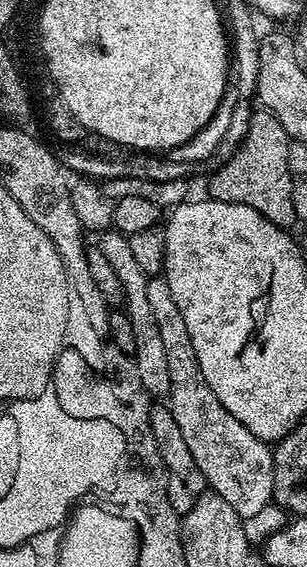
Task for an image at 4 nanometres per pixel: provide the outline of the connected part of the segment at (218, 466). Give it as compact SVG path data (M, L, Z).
M165 277L148 278L148 305L152 309L156 325L160 325L160 337L164 344L164 354L168 357L168 381L170 382L168 406L172 417L176 417L176 425L184 437L184 442L188 444L188 449L191 451L194 460L196 460L196 465L200 465L200 473L204 473L207 488L213 494L224 497L224 501L228 501L228 505L232 505L232 509L236 509L238 516L243 521L248 521L252 517L256 517L256 513L260 513L260 509L271 506L274 497L274 452L271 444L265 443L260 437L256 437L256 433L248 433L248 429L244 429L244 425L240 425L240 421L236 421L236 417L232 417L232 413L228 413L228 409L224 409L224 405L220 405L220 401L216 401L216 393L212 393L212 389L208 389L208 381L204 381L204 377L198 368L196 349L192 349L192 337L188 337L188 325L184 325L184 317L180 314L180 308L176 306L176 301L172 301L172 289L168 289L168 281Z

